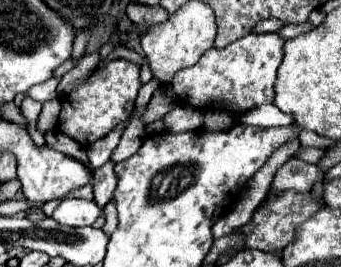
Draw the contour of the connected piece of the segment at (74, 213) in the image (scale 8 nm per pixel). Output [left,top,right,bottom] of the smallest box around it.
[53,199,103,227]

